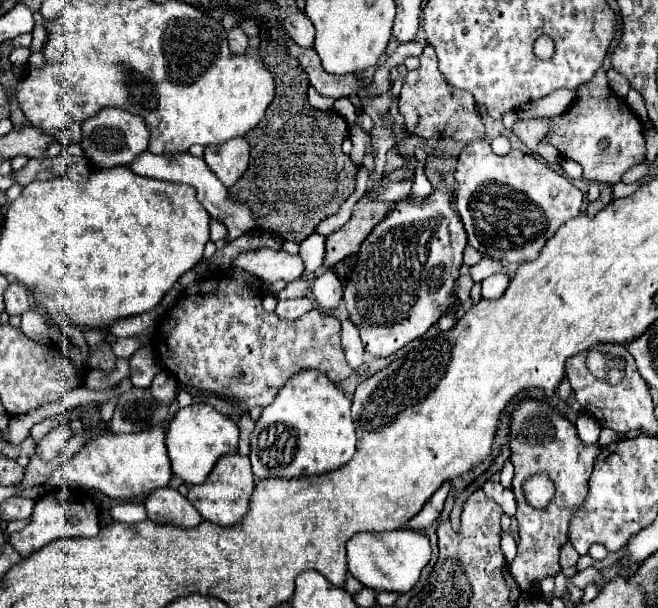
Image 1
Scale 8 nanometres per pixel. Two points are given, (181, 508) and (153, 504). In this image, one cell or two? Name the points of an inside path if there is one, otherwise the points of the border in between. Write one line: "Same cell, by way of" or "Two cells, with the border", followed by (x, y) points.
Same cell, by way of (167, 505)

